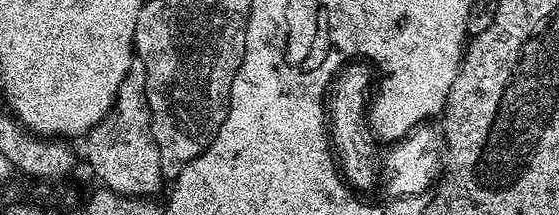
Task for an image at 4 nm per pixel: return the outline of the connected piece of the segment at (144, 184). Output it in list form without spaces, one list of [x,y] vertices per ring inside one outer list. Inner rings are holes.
[[[137,56],[132,57],[129,72],[125,80],[121,80],[110,112],[85,135],[85,142],[87,162],[106,189],[134,198],[158,195],[158,190],[165,183],[165,175],[161,168],[161,152],[153,140],[151,109],[145,88],[145,64],[141,64]]]

